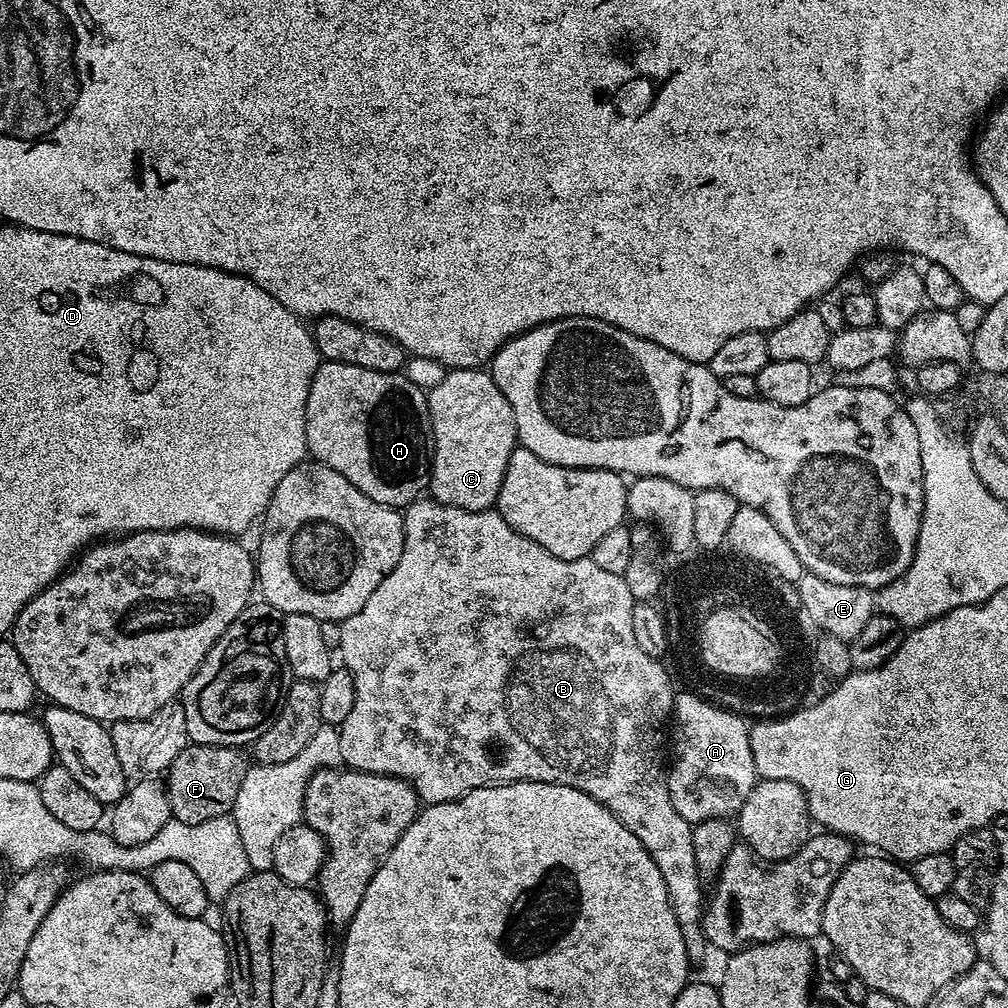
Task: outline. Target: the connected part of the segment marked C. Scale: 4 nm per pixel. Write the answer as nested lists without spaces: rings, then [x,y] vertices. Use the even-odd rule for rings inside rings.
[[[453,368],[427,393],[432,421],[430,496],[439,504],[471,512],[487,512],[495,505],[506,478],[510,454],[518,447],[514,410],[498,390],[491,371]]]

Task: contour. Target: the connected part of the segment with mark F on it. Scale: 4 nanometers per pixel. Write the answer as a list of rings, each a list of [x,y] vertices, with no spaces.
[[[192,744],[184,748],[166,773],[168,797],[172,814],[184,824],[201,824],[223,816],[233,807],[240,780],[246,771],[246,763],[232,746]]]

